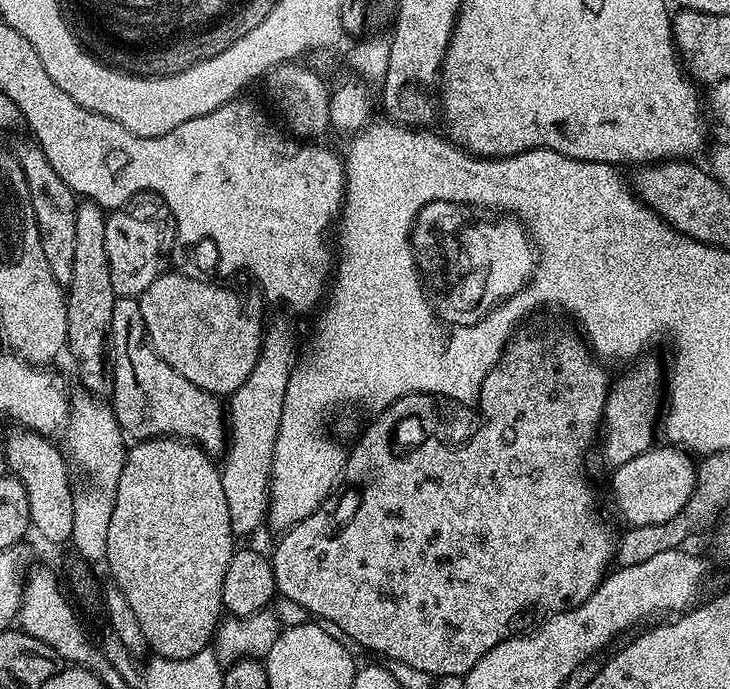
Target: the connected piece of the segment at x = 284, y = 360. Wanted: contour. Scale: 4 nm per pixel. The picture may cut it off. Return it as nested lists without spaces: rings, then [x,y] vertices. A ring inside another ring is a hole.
[[[276,316],[262,336],[260,357],[250,370],[250,378],[238,386],[226,404],[226,451],[223,453],[220,481],[226,490],[226,506],[230,506],[232,531],[237,537],[256,532],[268,515],[268,487],[272,481],[274,442],[278,438],[278,422],[282,422],[282,402],[286,402],[286,382],[297,359],[296,336],[292,324],[284,316]]]

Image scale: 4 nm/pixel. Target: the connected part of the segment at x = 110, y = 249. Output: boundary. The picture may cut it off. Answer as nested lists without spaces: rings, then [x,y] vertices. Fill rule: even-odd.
[[[139,192],[123,208],[109,211],[106,216],[106,258],[110,262],[110,282],[114,285],[114,294],[135,296],[137,298],[162,275],[160,268],[160,211],[165,211],[164,200],[156,192]]]

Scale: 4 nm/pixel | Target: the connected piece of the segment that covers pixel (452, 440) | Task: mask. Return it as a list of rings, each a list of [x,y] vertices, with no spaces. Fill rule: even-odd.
[[[481,388],[478,393],[468,395],[466,400],[424,398],[409,413],[393,416],[393,447],[397,454],[410,452],[424,456],[430,448],[443,449],[445,453],[464,452],[489,423],[488,413],[484,412],[483,398],[484,392]]]

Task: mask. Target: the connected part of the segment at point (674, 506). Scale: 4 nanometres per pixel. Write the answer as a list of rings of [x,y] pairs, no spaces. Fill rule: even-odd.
[[[653,446],[611,473],[612,500],[625,525],[637,528],[670,522],[670,518],[690,502],[690,494],[696,485],[697,461],[679,446],[663,447]]]

